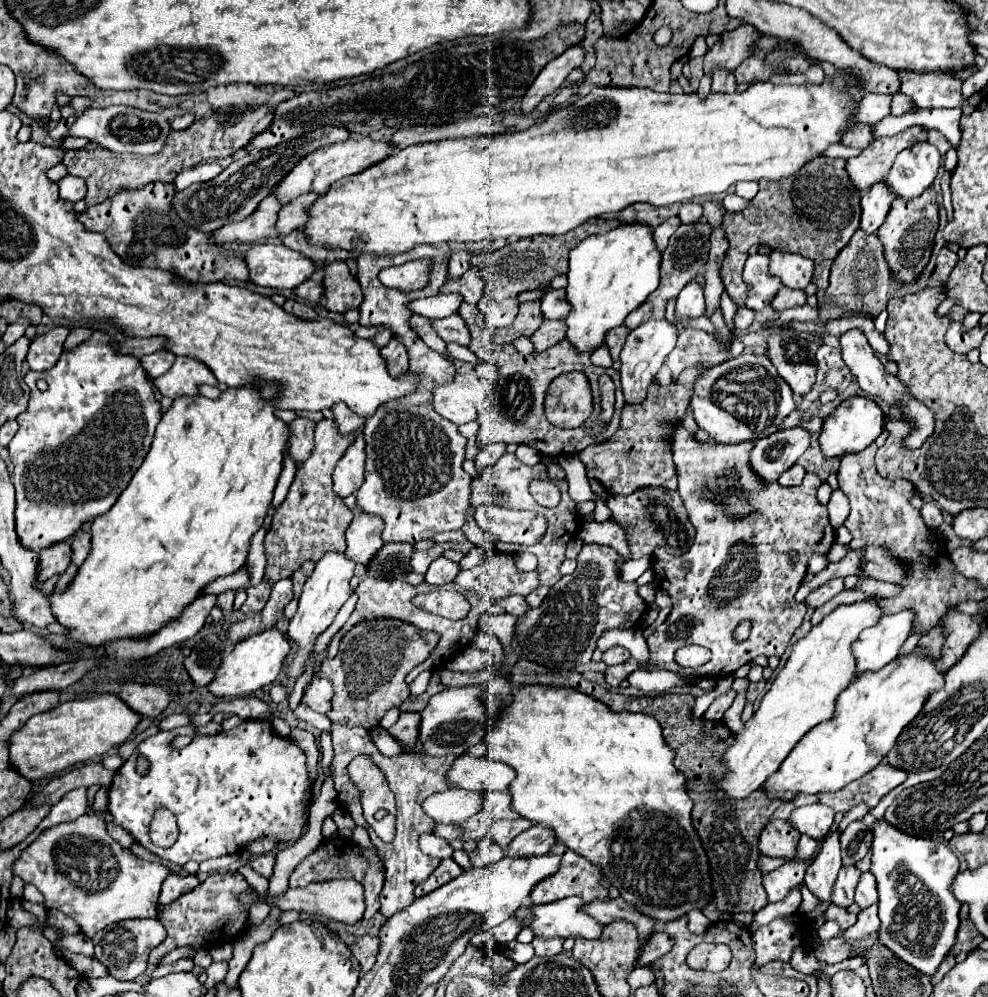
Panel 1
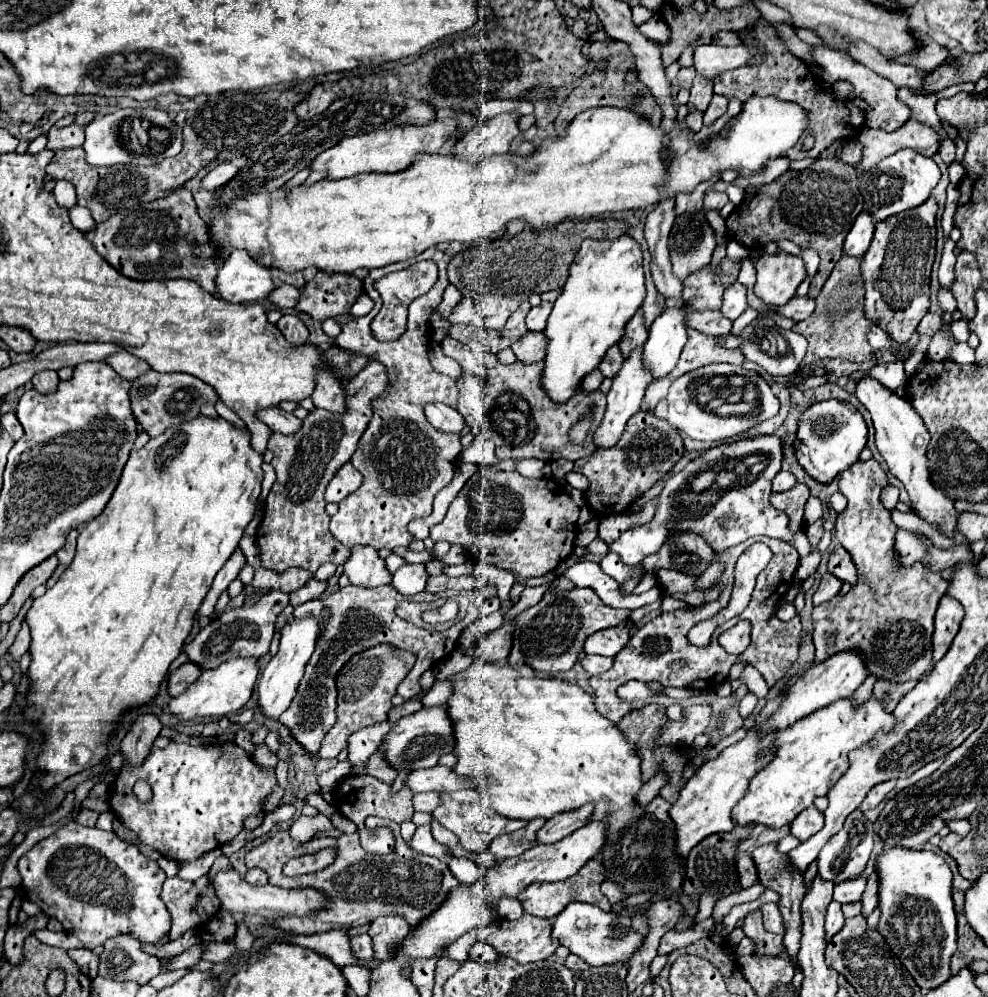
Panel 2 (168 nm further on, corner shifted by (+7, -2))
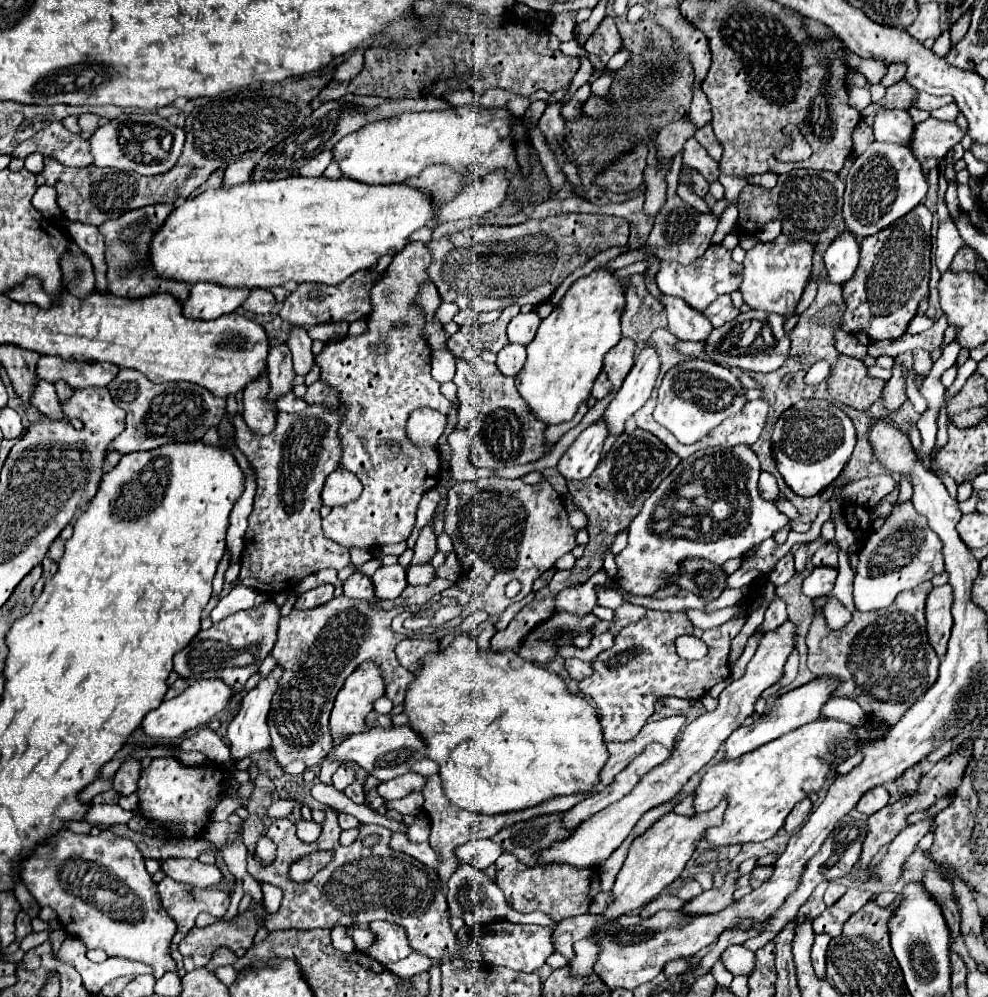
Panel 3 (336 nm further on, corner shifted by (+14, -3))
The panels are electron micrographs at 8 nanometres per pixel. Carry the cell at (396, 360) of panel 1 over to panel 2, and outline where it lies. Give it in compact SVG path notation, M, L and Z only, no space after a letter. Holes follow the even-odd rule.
M368 362L364 370L348 384L344 414L328 414L326 410L314 408L296 434L284 436L274 432L270 436L268 450L274 454L272 466L278 478L266 500L264 518L256 532L256 544L266 568L284 572L286 568L300 566L316 572L326 562L344 564L344 560L350 556L350 550L332 538L330 516L324 510L324 490L334 472L354 454L356 444L372 416L370 404L374 398L384 394L386 388L388 374L384 374L384 366L380 366L380 362Z

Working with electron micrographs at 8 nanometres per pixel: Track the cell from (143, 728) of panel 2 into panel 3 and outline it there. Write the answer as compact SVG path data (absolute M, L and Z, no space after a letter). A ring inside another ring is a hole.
M131 759L131 761L123 763L121 769L115 773L115 779L113 779L115 791L117 791L119 795L123 795L123 797L135 793L135 791L137 791L139 775L141 775L141 761Z

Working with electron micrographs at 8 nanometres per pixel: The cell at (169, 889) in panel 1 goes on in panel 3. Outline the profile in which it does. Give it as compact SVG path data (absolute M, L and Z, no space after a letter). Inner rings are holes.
M163 877L157 885L157 891L163 909L177 923L173 945L177 945L187 935L187 931L193 929L195 917L199 913L207 911L213 917L225 915L225 891L217 887L197 889L197 887L189 887L187 883L177 883L169 877Z

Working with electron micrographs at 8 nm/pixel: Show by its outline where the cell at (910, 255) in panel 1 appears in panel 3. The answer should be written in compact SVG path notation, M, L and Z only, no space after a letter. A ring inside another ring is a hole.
M917 205L909 215L901 217L891 227L861 241L861 259L855 275L843 285L845 313L841 317L841 329L847 333L865 331L869 341L893 341L907 331L909 321L915 317L919 301L929 293L929 267L931 267L931 211L925 205Z

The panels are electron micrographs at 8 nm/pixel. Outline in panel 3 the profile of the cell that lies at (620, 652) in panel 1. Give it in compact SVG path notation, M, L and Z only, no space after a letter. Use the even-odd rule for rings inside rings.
M569 659L569 661L565 661L565 671L567 671L569 677L575 679L575 681L585 679L587 673L589 673L589 669L591 669L591 665L585 663L585 661L579 661L579 659Z

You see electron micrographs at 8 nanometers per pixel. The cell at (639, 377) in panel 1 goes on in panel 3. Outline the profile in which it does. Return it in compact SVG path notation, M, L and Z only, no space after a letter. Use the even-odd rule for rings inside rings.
M603 421L593 423L587 427L563 453L563 457L557 463L557 471L567 479L567 481L581 481L587 479L599 459L601 459L601 449L607 439L607 427Z

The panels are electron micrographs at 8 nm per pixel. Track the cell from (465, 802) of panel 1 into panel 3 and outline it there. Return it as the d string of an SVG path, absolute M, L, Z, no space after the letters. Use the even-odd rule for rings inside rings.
M415 791L415 793L411 793L399 801L385 803L385 807L393 809L401 815L417 815L417 813L421 813L421 807L423 807L423 795L421 795L421 791Z

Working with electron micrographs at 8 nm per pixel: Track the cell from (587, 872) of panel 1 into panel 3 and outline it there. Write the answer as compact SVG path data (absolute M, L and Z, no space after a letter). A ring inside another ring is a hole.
M503 853L497 863L495 863L497 875L495 883L501 887L505 893L507 903L519 911L519 913L531 913L531 911L543 911L547 913L553 921L561 921L567 917L577 917L587 913L591 899L601 891L599 875L595 869L579 869L579 867L569 867L569 865L553 865L553 867L527 867L519 863L515 855ZM533 891L535 899L527 901L525 893Z

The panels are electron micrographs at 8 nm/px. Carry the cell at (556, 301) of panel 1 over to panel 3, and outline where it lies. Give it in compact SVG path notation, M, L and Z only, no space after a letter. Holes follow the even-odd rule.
M535 311L523 315L519 313L517 317L511 319L509 327L507 327L507 337L509 337L509 343L521 343L521 345L527 345L535 333L537 333L537 327L539 327L541 319Z

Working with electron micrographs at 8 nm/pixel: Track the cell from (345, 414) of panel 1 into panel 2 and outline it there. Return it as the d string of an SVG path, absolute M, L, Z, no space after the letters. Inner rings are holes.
M330 374L318 376L318 386L312 394L312 402L316 408L324 408L332 414L344 414L344 398L346 396L336 378L332 378Z

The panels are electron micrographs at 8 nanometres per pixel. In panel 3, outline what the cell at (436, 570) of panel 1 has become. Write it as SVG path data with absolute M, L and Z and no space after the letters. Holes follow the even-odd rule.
M401 565L379 567L371 575L371 583L373 583L377 599L397 599L403 593L403 589L407 587L405 567L401 567Z

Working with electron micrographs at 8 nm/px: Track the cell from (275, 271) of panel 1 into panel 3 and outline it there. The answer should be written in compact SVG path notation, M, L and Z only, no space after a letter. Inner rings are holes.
M197 283L191 287L183 303L183 315L189 319L211 321L221 315L233 313L247 299L249 289L229 289L211 283Z

